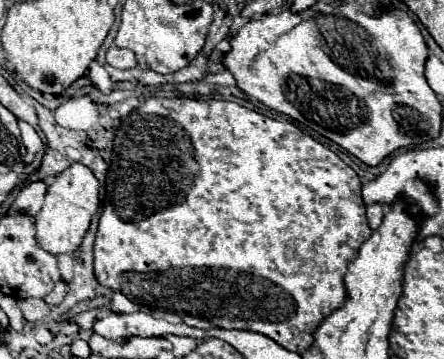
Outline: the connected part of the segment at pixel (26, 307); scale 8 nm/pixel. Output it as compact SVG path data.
M22 299L20 301L20 311L22 311L22 317L24 317L24 321L28 325L44 319L46 313L48 313L48 309L50 307L42 299Z

